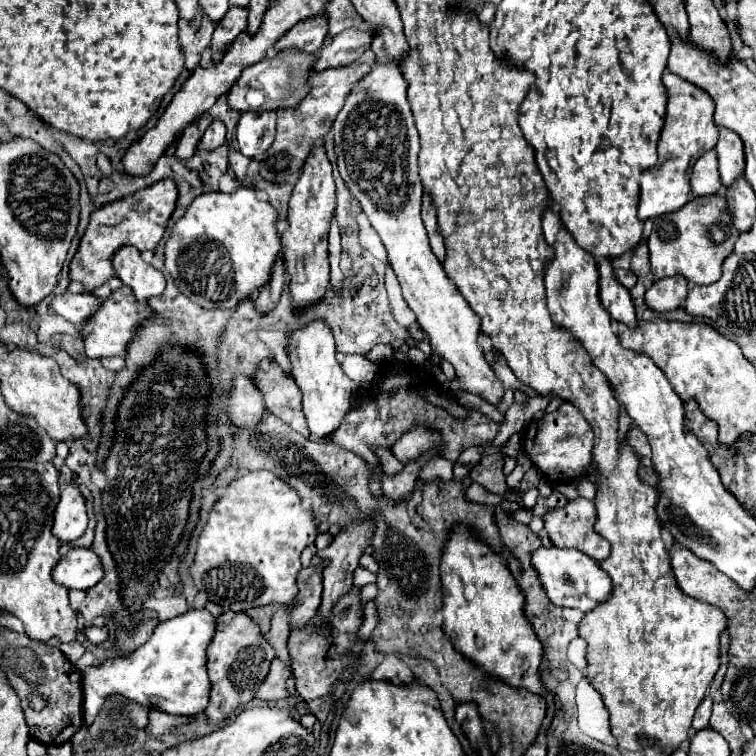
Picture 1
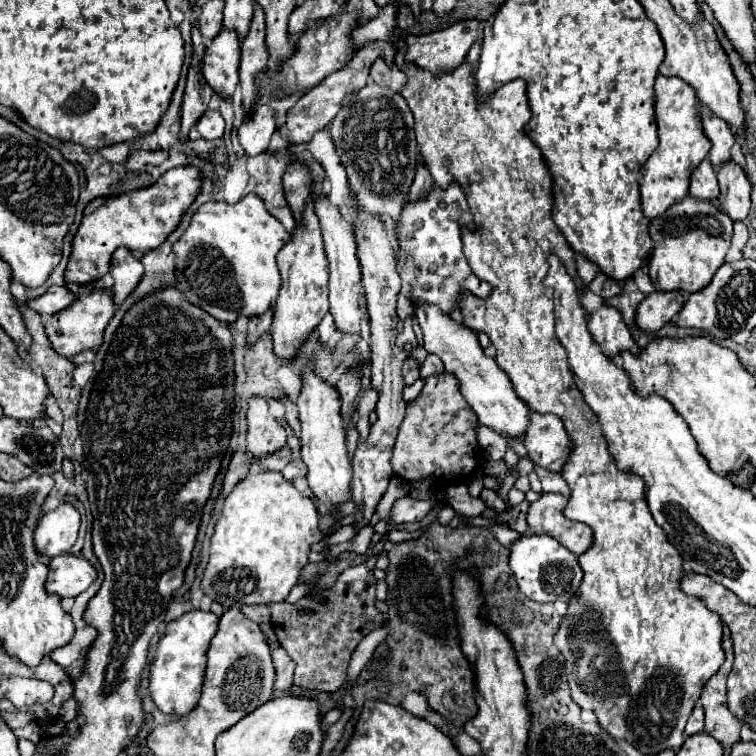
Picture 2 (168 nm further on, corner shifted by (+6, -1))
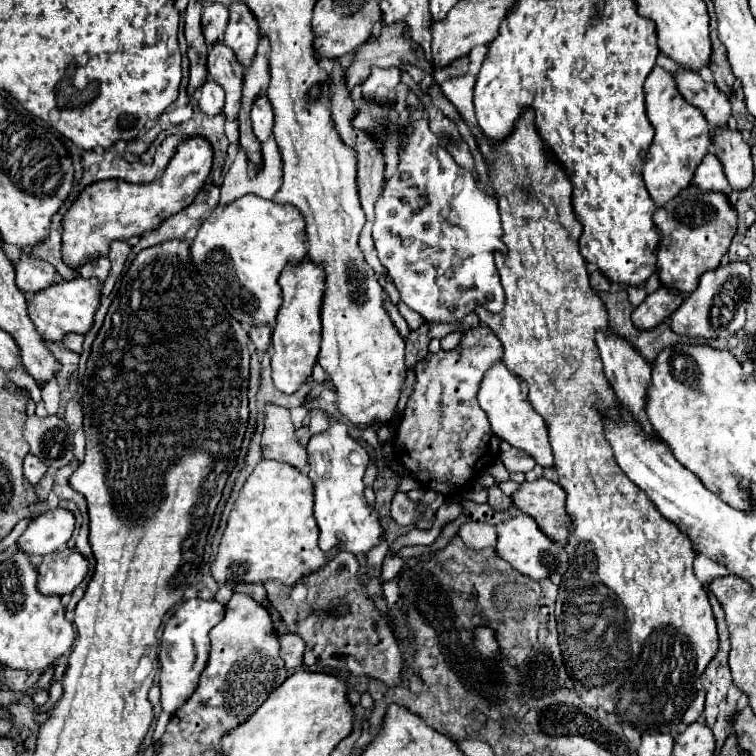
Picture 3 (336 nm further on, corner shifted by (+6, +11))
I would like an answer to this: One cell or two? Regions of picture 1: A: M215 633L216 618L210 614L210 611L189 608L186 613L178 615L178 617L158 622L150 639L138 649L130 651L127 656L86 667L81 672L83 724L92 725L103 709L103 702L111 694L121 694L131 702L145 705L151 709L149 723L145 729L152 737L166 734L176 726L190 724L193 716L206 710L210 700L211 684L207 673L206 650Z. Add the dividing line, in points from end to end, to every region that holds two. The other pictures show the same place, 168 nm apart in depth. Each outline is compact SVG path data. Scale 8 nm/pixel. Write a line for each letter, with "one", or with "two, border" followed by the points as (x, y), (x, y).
A: two, border (152, 711), (164, 711), (191, 717)

